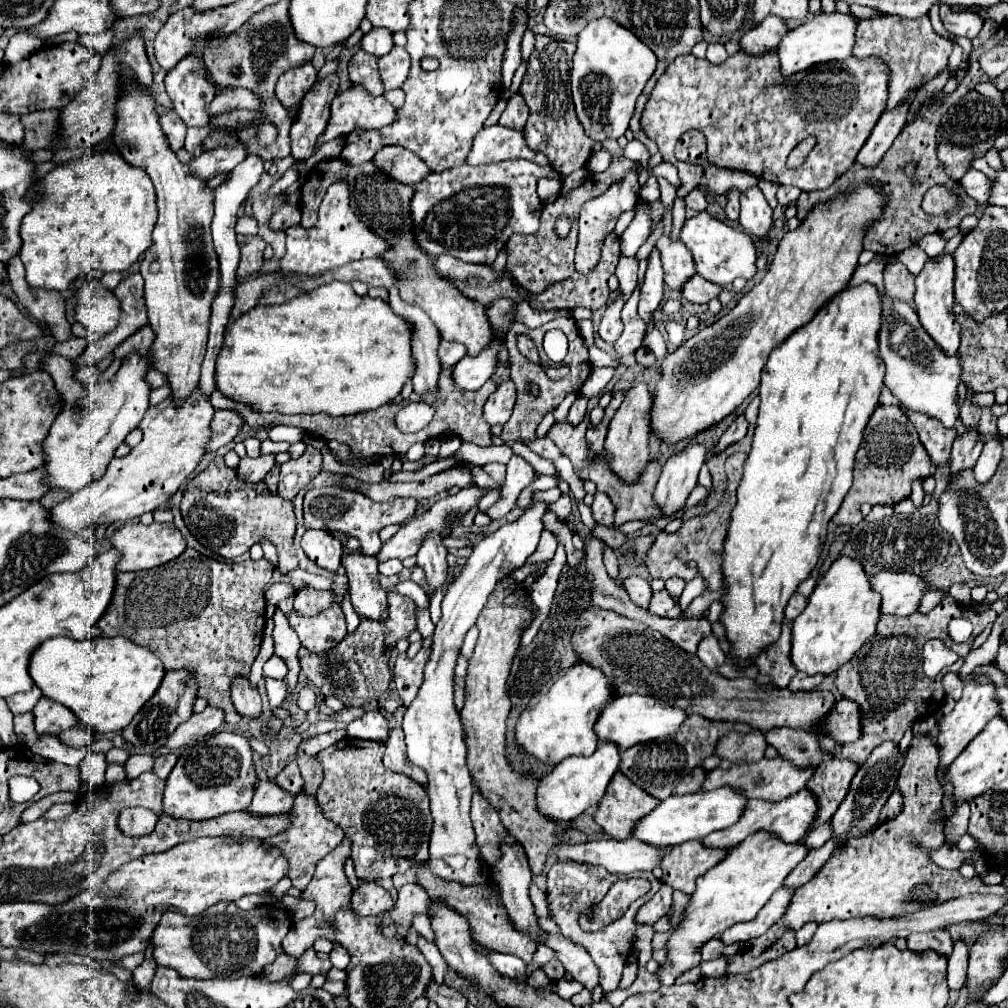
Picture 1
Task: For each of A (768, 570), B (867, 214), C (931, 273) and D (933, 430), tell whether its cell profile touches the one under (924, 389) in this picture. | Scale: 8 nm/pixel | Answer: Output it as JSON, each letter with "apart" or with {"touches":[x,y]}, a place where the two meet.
{"A":{"touches":[879,324]},"B":{"touches":[851,275]},"C":{"touches":[929,335]},"D":{"touches":[928,415]}}

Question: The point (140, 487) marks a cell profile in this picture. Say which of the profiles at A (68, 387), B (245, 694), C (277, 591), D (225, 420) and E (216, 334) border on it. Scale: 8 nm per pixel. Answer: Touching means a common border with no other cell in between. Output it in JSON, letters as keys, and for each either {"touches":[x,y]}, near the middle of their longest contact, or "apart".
{"A":{"touches":[94,480]},"B":"apart","C":"apart","D":{"touches":[210,431]},"E":{"touches":[202,392]}}

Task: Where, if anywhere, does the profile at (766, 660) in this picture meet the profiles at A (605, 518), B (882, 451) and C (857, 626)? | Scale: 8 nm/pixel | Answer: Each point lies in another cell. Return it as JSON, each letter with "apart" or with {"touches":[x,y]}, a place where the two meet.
{"A":"apart","B":"apart","C":{"touches":[789,648]}}

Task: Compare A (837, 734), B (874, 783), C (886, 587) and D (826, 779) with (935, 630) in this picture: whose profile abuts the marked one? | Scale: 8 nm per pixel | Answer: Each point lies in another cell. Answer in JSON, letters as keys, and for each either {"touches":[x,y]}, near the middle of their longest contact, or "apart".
{"A":{"touches":[861,720]},"B":{"touches":[877,746]},"C":{"touches":[897,615]},"D":{"touches":[848,759]}}

